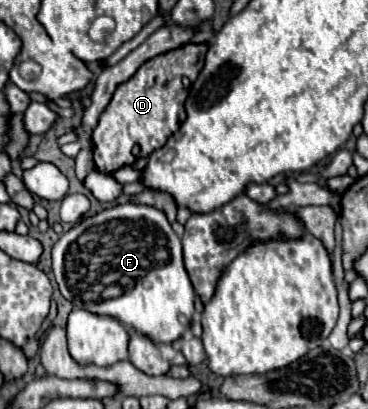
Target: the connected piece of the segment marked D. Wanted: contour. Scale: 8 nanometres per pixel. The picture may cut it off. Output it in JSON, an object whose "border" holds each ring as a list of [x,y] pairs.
{"border":[[[184,45],[168,51],[146,61],[126,83],[116,89],[92,131],[92,161],[96,171],[112,175],[124,165],[134,165],[136,159],[148,157],[152,151],[160,149],[174,131],[178,131],[186,119],[184,101],[188,89],[184,83],[192,83],[198,77],[204,55],[206,45]]]}

